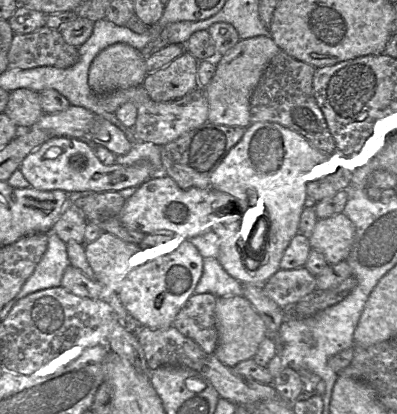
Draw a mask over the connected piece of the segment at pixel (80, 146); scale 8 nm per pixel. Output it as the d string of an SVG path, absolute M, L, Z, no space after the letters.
M53 137L28 154L20 170L30 188L41 191L61 190L66 193L120 193L139 188L154 177L154 166L149 161L138 161L131 166L103 164L84 139Z

